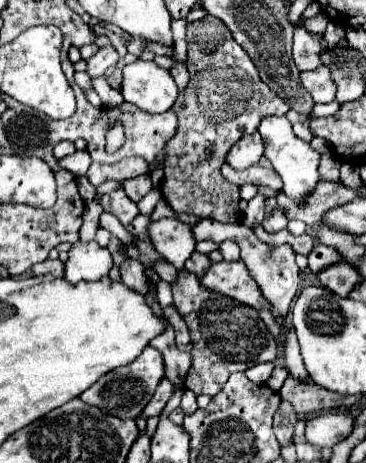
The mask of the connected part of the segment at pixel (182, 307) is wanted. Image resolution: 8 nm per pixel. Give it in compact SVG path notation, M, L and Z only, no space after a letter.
M181 271L179 273L179 279L173 283L173 307L181 313L183 321L187 323L189 327L189 333L191 333L191 343L193 343L193 349L191 349L191 367L189 367L189 373L185 377L185 389L191 389L195 395L217 395L221 385L229 379L231 373L235 371L245 371L257 363L265 363L265 361L273 361L277 357L277 343L275 343L275 337L273 333L265 327L265 323L261 321L257 309L245 305L245 303L239 303L235 299L229 299L221 293L213 293L209 289L201 289L199 281L197 281L197 275L193 273L187 273L187 271Z

